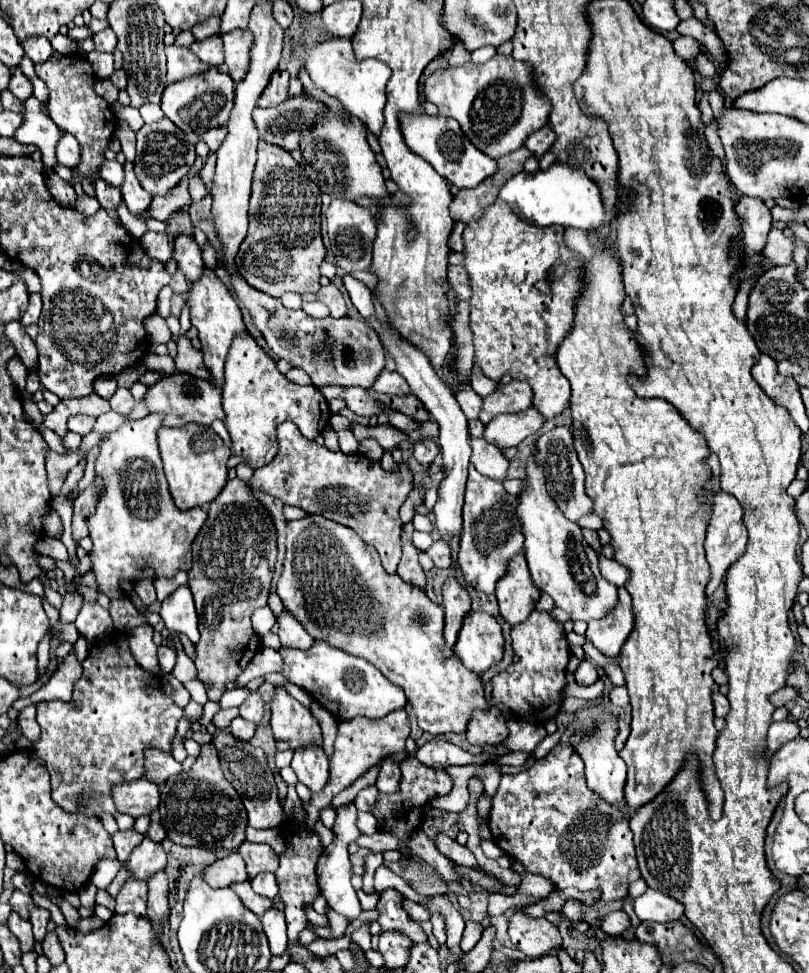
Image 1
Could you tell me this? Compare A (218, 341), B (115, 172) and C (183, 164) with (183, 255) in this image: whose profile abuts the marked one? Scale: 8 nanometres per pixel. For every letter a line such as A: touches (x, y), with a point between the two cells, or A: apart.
A: touches (198, 277)
B: apart
C: apart

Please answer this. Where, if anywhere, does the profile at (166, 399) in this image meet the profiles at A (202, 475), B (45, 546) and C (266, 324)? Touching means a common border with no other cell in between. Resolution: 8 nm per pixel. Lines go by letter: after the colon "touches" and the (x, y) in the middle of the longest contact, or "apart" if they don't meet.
A: touches (186, 424)
B: apart
C: apart

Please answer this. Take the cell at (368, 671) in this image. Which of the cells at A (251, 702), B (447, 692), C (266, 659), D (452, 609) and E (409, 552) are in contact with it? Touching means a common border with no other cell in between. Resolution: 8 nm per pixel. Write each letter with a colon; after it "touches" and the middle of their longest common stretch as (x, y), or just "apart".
A: apart
B: touches (368, 662)
C: touches (282, 660)
D: apart
E: apart

